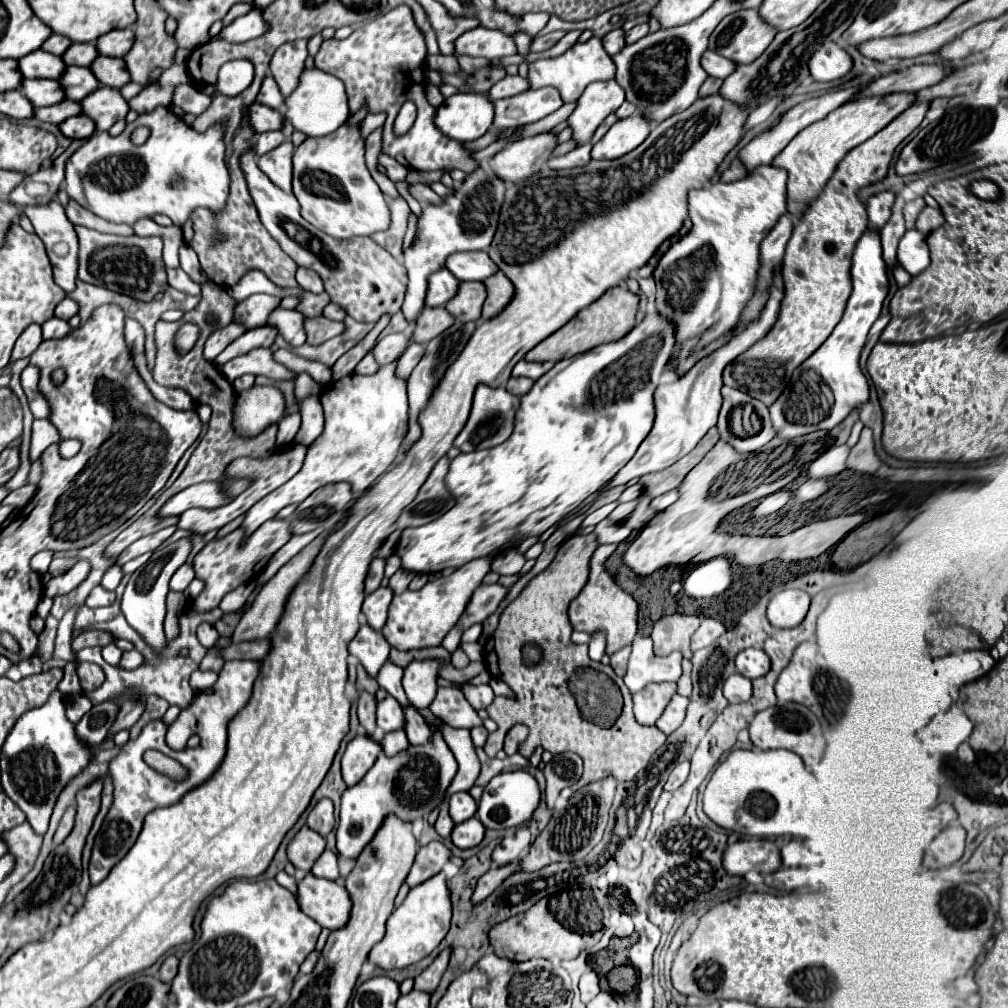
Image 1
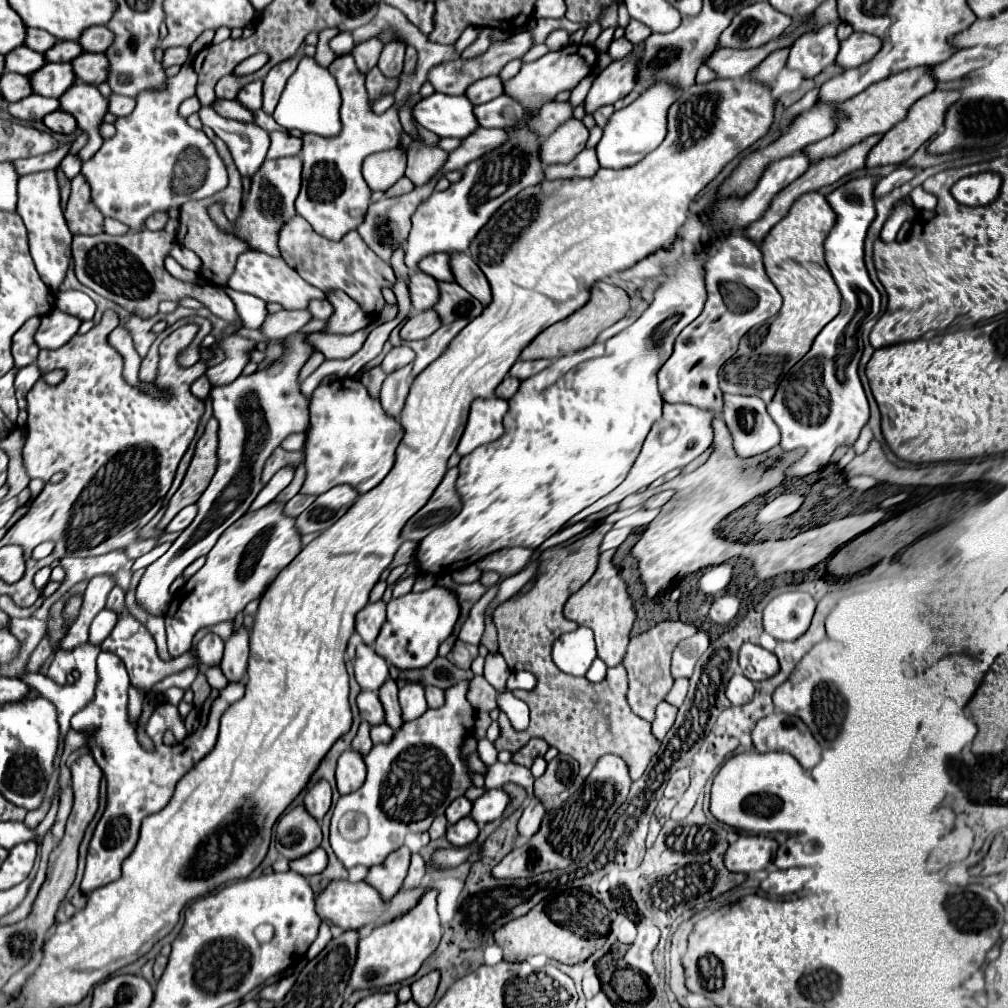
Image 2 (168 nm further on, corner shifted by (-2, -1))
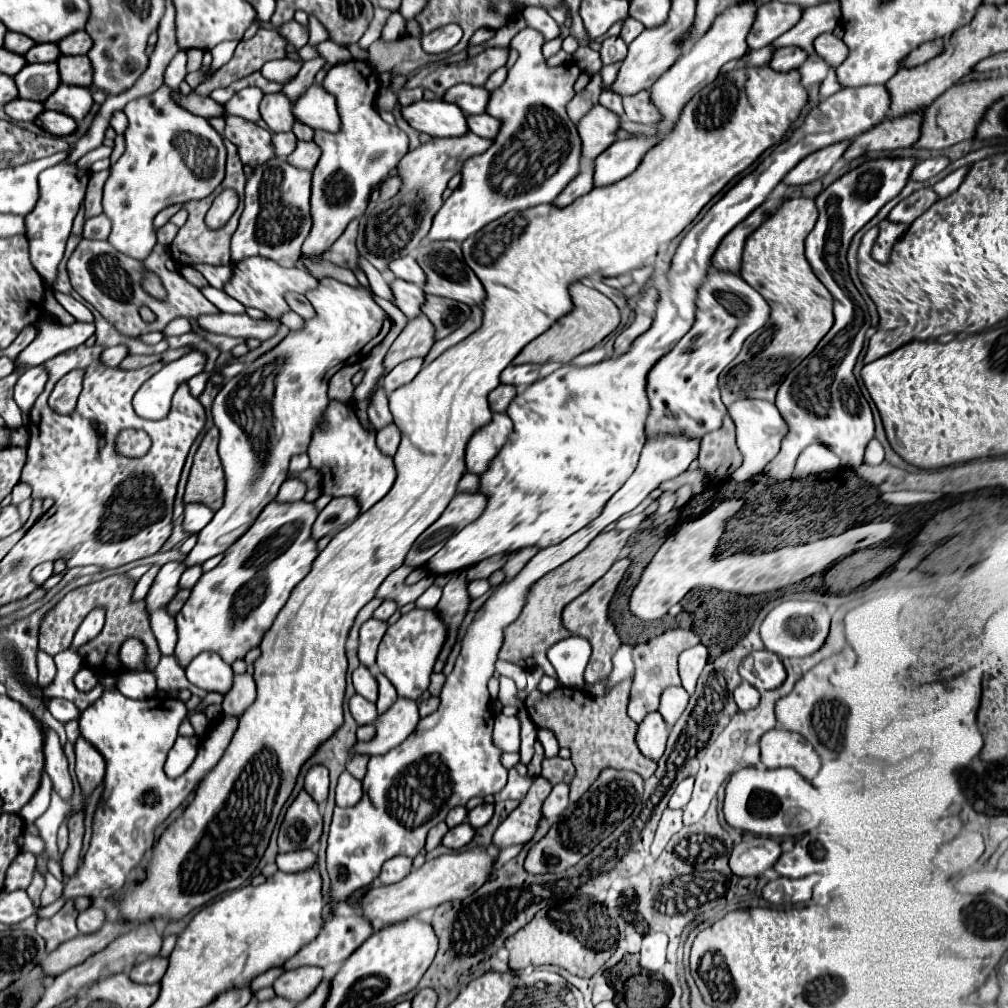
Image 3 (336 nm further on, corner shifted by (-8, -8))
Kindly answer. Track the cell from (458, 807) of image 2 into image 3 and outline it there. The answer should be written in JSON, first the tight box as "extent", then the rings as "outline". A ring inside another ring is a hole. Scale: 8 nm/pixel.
{"extent":[445,807,467,827],"outline":[[[455,807],[455,809],[449,811],[445,823],[447,823],[449,827],[457,827],[457,825],[461,825],[465,819],[467,819],[467,809],[465,809],[465,807]]]}

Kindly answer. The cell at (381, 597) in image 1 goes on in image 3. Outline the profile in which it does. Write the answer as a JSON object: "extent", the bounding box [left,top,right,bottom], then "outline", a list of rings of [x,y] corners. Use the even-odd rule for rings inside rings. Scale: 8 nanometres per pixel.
{"extent":[359,619,387,669],"outline":[[[367,619],[361,625],[361,633],[359,633],[359,661],[363,665],[367,665],[369,669],[375,669],[375,657],[377,657],[377,647],[381,643],[381,637],[387,629],[387,621],[381,619]]]}

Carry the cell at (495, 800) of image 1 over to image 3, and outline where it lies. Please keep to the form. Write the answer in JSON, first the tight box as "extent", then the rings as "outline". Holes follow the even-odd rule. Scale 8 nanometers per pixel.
{"extent":[467,803,495,829],"outline":[[[483,803],[483,805],[475,807],[473,811],[469,811],[469,817],[467,817],[469,819],[469,825],[475,827],[475,829],[485,827],[491,821],[493,813],[495,813],[495,805],[493,803]]]}

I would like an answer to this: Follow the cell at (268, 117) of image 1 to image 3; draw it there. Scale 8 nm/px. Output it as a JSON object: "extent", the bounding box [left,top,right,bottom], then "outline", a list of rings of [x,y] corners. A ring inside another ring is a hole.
{"extent":[175,91,225,119],"outline":[[[175,91],[175,99],[181,107],[191,111],[193,115],[199,115],[199,117],[205,117],[205,119],[225,117],[225,107],[217,105],[211,97],[201,97],[201,95],[195,95],[195,93],[191,93],[189,97],[181,97],[179,91]]]}

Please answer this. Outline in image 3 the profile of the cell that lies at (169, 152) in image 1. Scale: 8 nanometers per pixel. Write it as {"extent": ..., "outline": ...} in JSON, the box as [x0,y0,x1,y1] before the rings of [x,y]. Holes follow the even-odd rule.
{"extent":[103,85,225,259],"outline":[[[161,85],[153,95],[135,99],[125,109],[129,115],[129,127],[125,131],[125,153],[119,157],[115,165],[109,169],[109,177],[103,189],[103,211],[111,219],[113,229],[109,235],[109,243],[131,255],[135,259],[145,259],[155,245],[155,215],[169,205],[185,205],[187,201],[209,197],[225,179],[225,145],[221,135],[207,123],[207,119],[197,117],[185,111],[173,99],[173,91],[167,85]]]}

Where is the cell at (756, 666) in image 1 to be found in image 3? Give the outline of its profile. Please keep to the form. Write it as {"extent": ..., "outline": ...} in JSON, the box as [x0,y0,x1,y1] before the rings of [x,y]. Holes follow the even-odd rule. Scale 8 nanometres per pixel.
{"extent":[739,649,785,691],"outline":[[[763,649],[763,651],[753,651],[743,659],[739,675],[755,689],[767,691],[767,689],[777,689],[785,681],[785,667],[775,653]]]}

